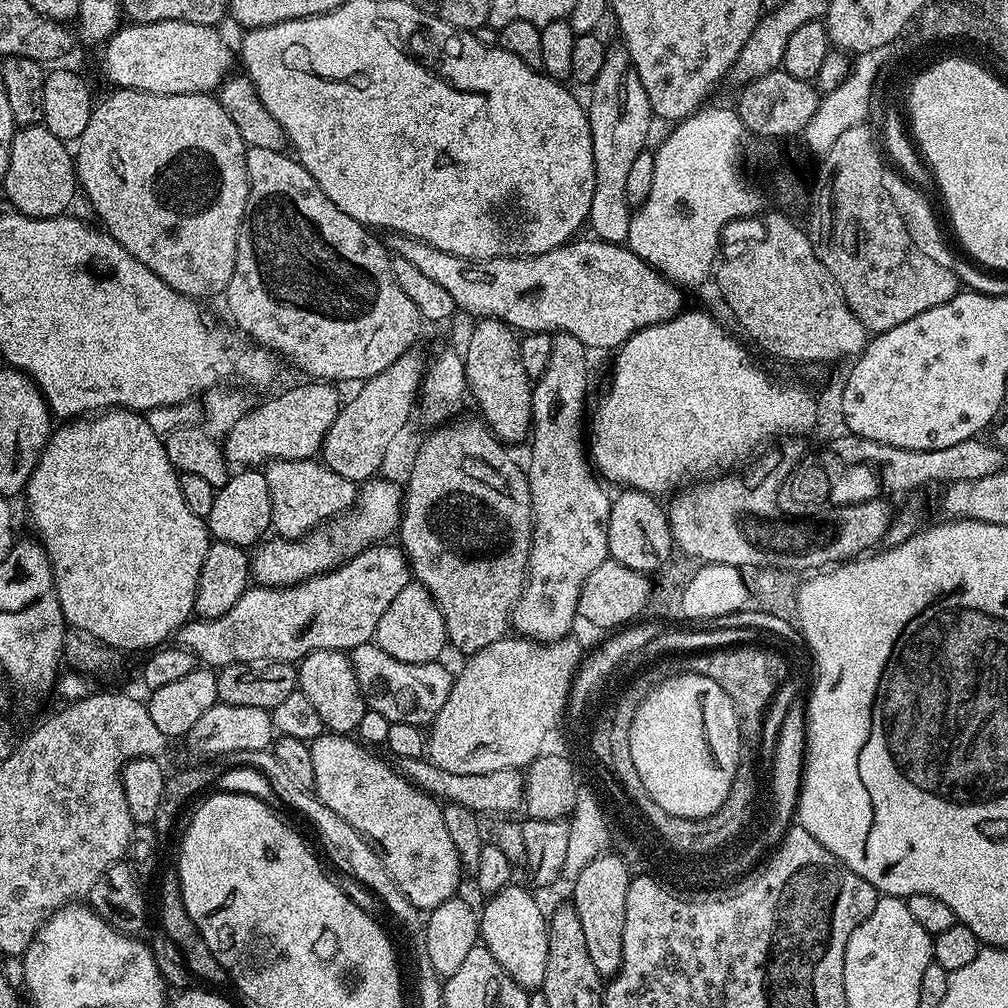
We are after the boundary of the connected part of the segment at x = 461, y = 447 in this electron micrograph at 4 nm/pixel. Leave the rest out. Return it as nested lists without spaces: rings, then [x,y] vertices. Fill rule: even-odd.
[[[453,419],[443,426],[432,430],[432,433],[424,440],[424,445],[416,452],[412,460],[412,469],[408,472],[408,488],[402,492],[402,511],[400,514],[400,526],[398,529],[399,547],[403,548],[408,557],[408,566],[415,583],[426,586],[438,606],[442,610],[442,618],[446,622],[446,634],[448,643],[454,649],[464,652],[465,657],[473,656],[478,650],[490,646],[490,642],[503,640],[510,632],[512,611],[516,603],[520,601],[524,593],[524,586],[528,583],[528,559],[530,558],[530,546],[532,545],[532,495],[528,486],[527,471],[511,456],[509,449],[488,429],[488,425],[476,420]]]

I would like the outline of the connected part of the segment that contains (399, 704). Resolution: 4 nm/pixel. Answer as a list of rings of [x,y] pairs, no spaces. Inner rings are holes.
[[[375,642],[351,649],[350,659],[367,711],[382,714],[382,718],[391,724],[409,723],[423,729],[431,725],[446,698],[450,698],[454,676],[443,668],[443,663],[398,662],[398,658],[390,658],[390,654],[386,654],[386,650],[379,648]]]

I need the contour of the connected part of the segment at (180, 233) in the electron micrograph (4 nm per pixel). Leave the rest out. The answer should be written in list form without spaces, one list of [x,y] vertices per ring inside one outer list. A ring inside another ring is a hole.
[[[122,88],[112,90],[104,101],[97,103],[90,114],[90,122],[86,130],[82,130],[78,143],[74,148],[76,162],[76,179],[82,196],[92,203],[96,216],[101,220],[103,231],[109,232],[114,239],[142,266],[154,270],[175,292],[184,296],[201,298],[200,296],[216,296],[227,293],[228,283],[236,269],[236,247],[240,223],[244,221],[244,211],[248,201],[248,175],[244,154],[246,145],[238,134],[238,126],[230,122],[230,114],[222,110],[219,99],[215,95],[199,92],[198,94],[150,94]]]

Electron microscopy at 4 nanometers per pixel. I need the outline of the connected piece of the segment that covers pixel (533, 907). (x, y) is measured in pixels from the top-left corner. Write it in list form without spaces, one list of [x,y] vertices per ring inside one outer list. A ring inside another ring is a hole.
[[[513,882],[508,887],[503,888],[500,892],[495,892],[493,896],[487,897],[484,912],[479,913],[480,921],[480,940],[483,947],[490,950],[490,954],[494,954],[494,958],[498,958],[498,966],[502,966],[502,970],[506,970],[506,974],[510,974],[510,978],[514,978],[514,982],[518,982],[518,986],[522,986],[526,990],[543,989],[544,979],[546,978],[546,954],[548,953],[548,920],[546,912],[540,909],[540,904],[527,892],[524,888],[519,888],[519,883]]]

